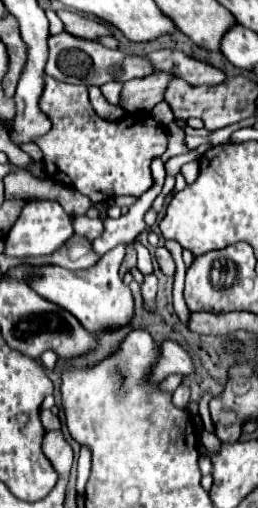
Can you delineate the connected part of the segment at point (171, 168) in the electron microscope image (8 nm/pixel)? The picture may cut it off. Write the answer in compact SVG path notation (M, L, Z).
M196 151L189 152L189 155L177 155L177 157L171 157L167 163L165 163L165 169L167 169L167 175L171 175L171 177L175 177L177 173L179 173L179 169L181 169L181 165L183 163L188 163L192 161L199 161L201 155Z

